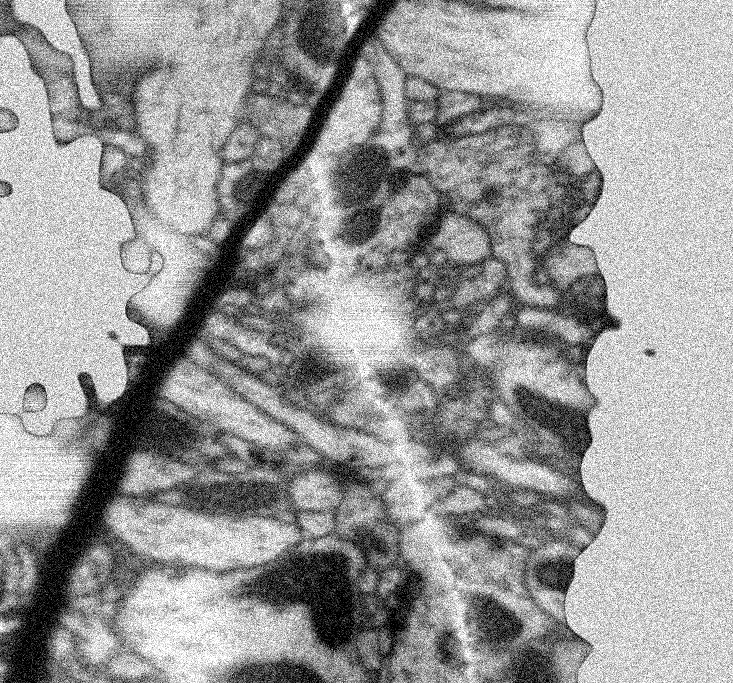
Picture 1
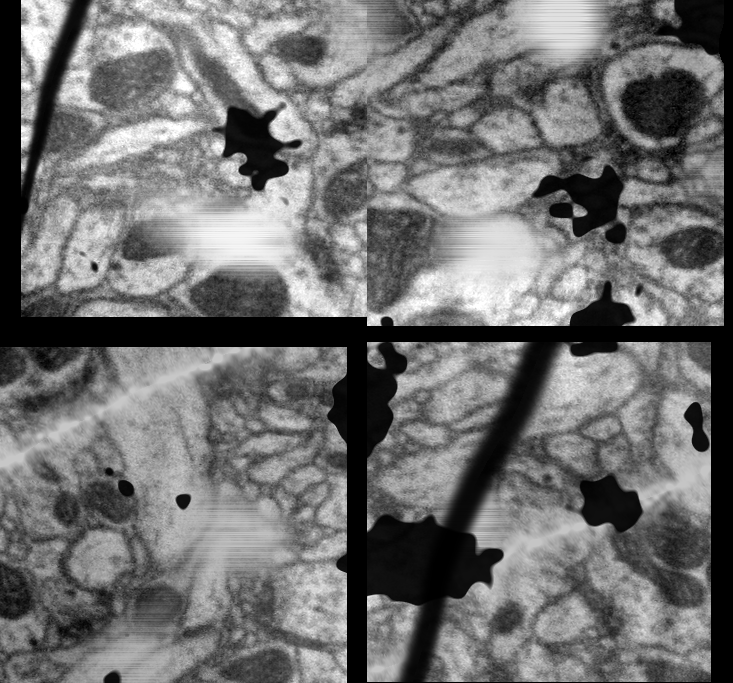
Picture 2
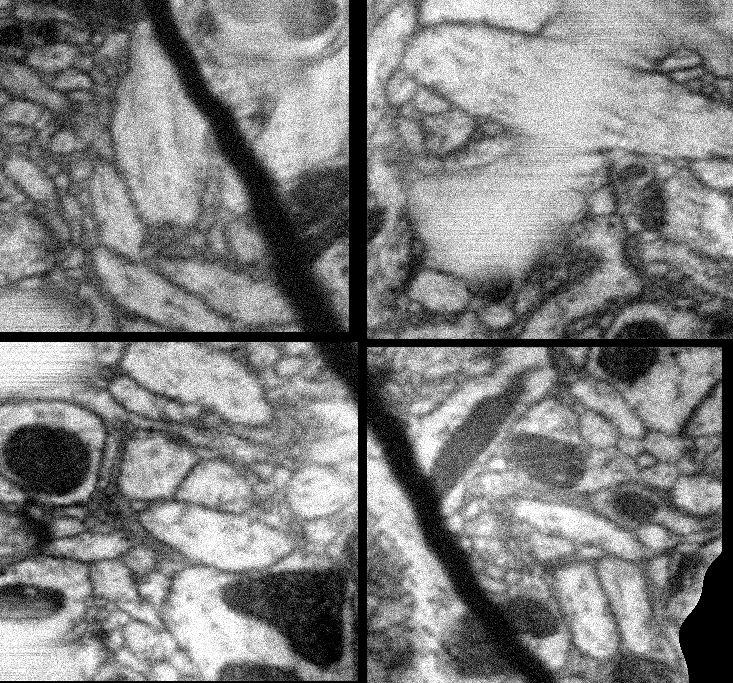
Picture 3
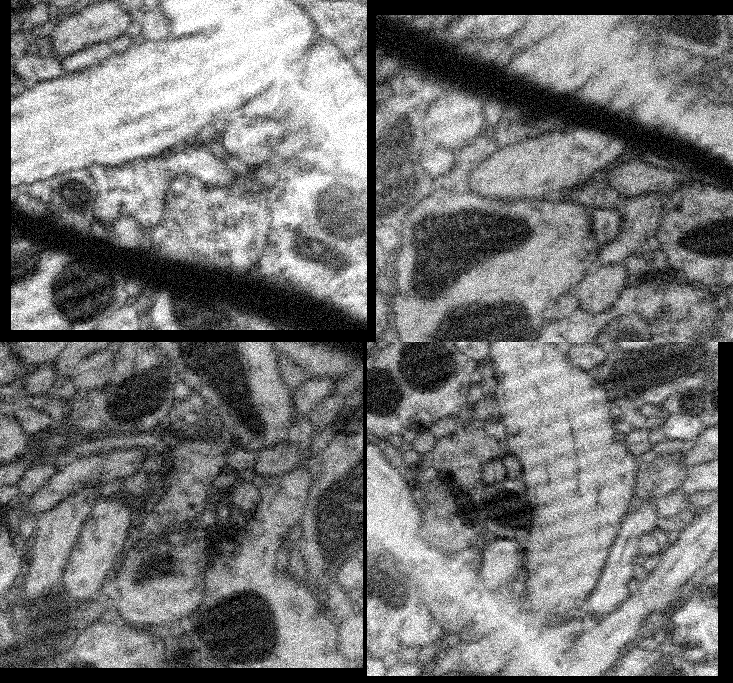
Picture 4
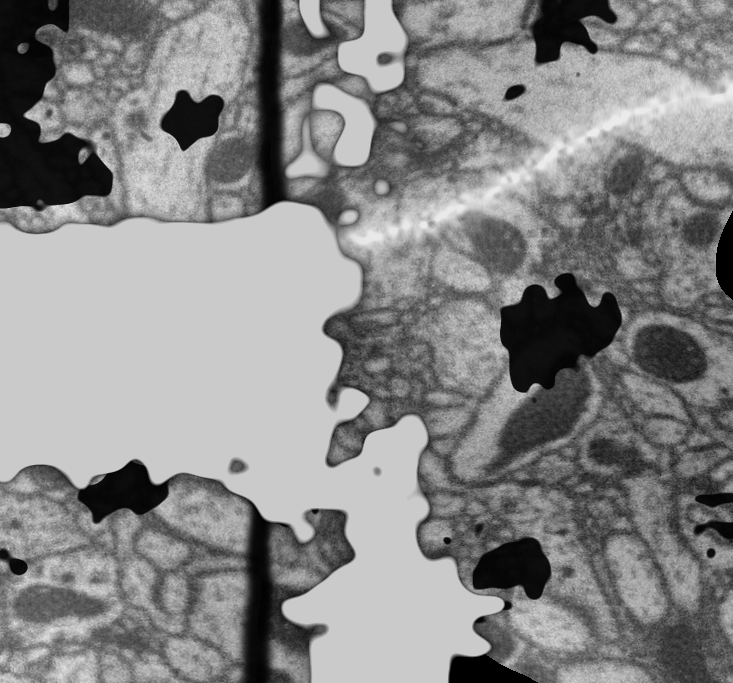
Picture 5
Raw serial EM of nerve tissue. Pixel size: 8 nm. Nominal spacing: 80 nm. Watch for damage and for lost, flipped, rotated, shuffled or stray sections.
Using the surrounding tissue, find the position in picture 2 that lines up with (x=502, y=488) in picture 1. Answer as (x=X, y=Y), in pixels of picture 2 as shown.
(x=193, y=152)

